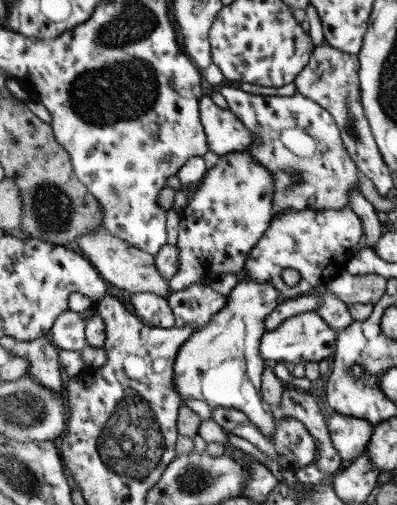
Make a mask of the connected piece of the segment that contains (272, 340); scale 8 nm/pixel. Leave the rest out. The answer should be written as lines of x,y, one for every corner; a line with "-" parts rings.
316,311
299,313
285,319
276,329
266,331
261,337
259,350
262,360
267,362
320,362
328,357
334,359
337,347
335,344
337,332
324,321

